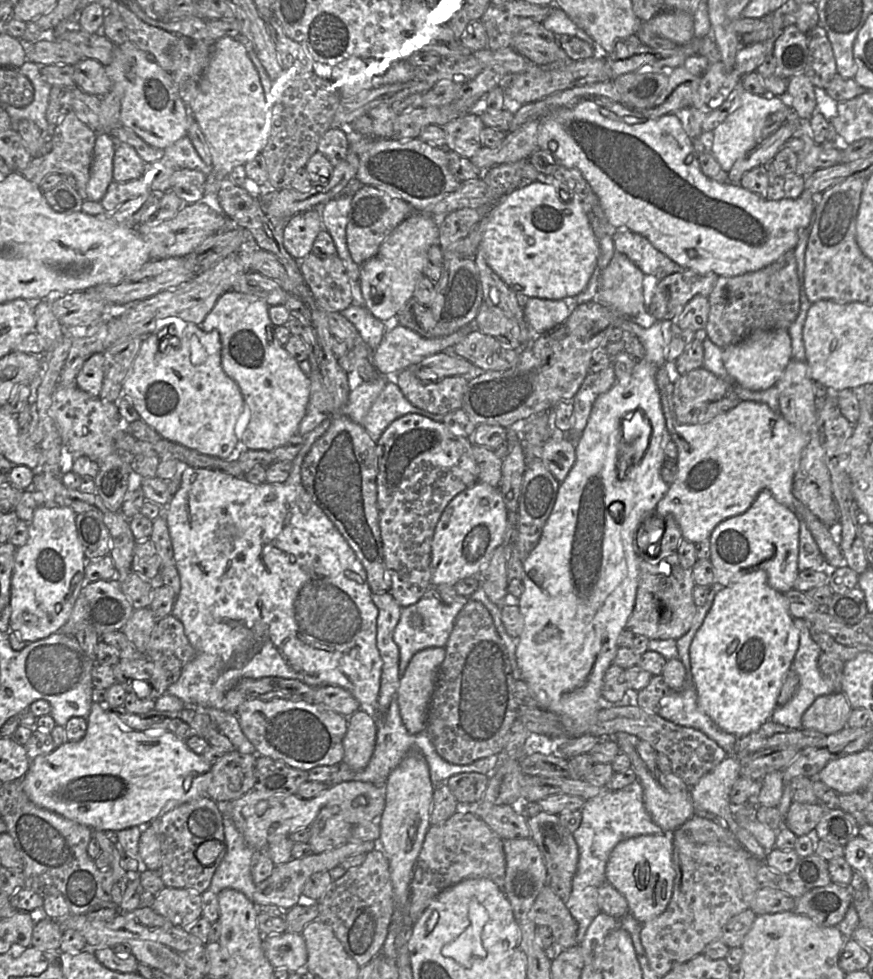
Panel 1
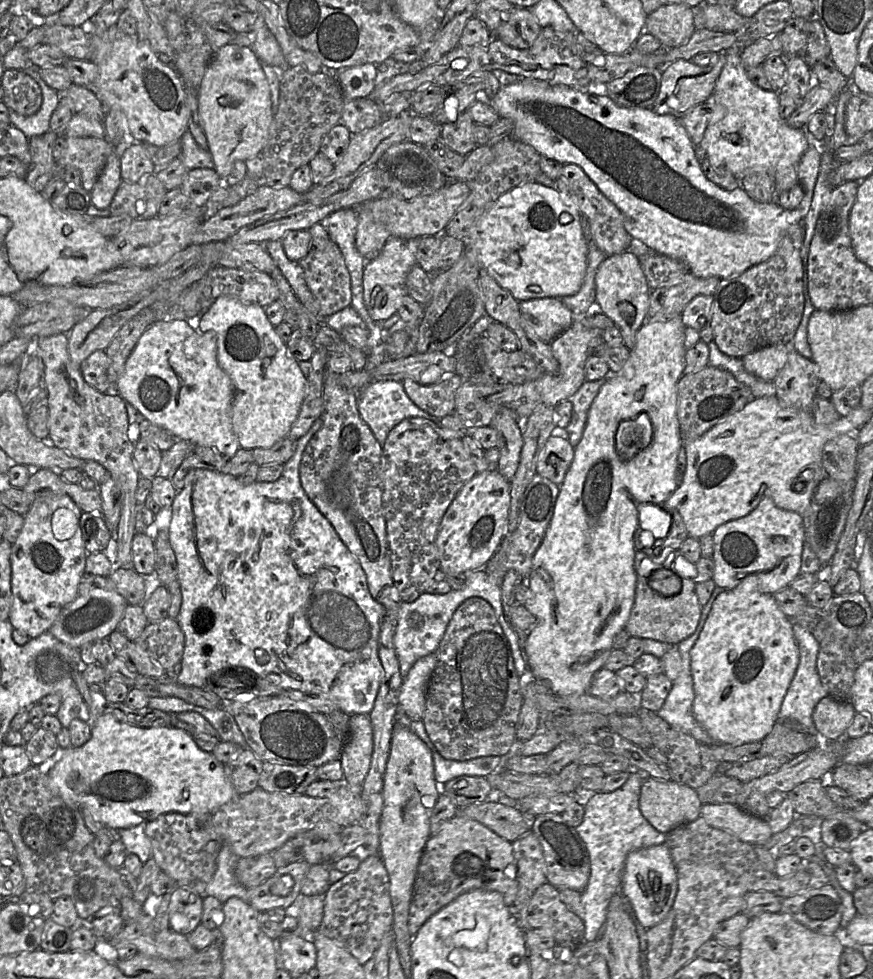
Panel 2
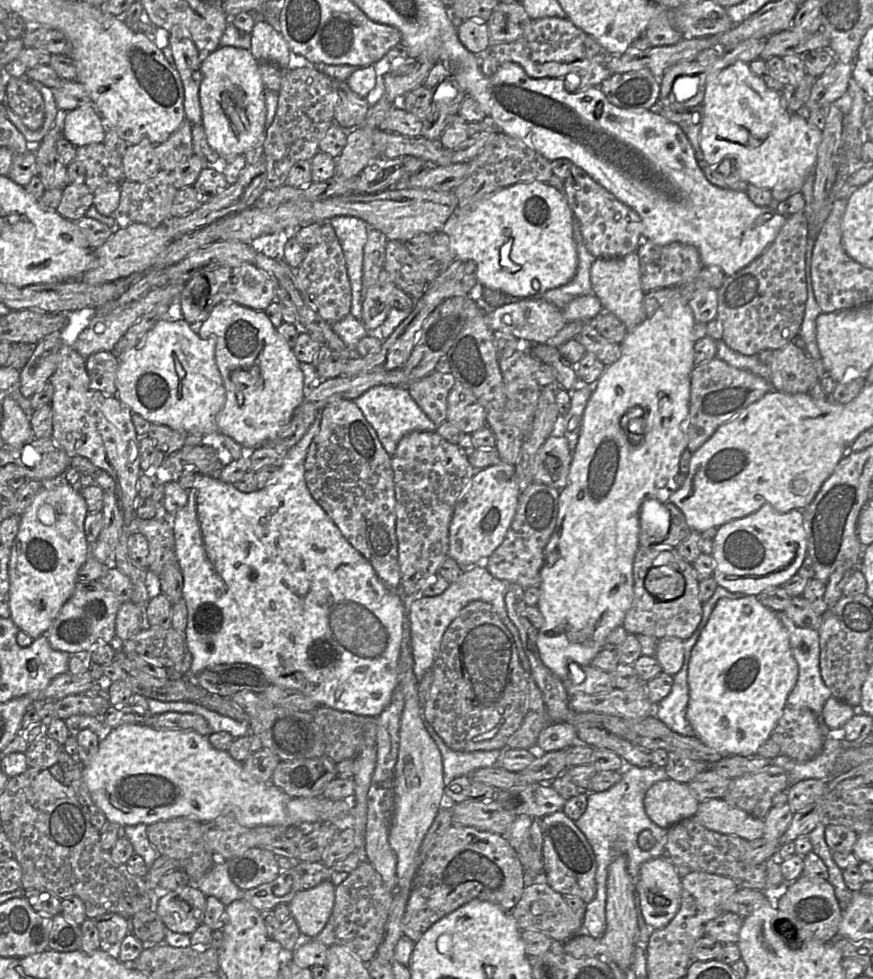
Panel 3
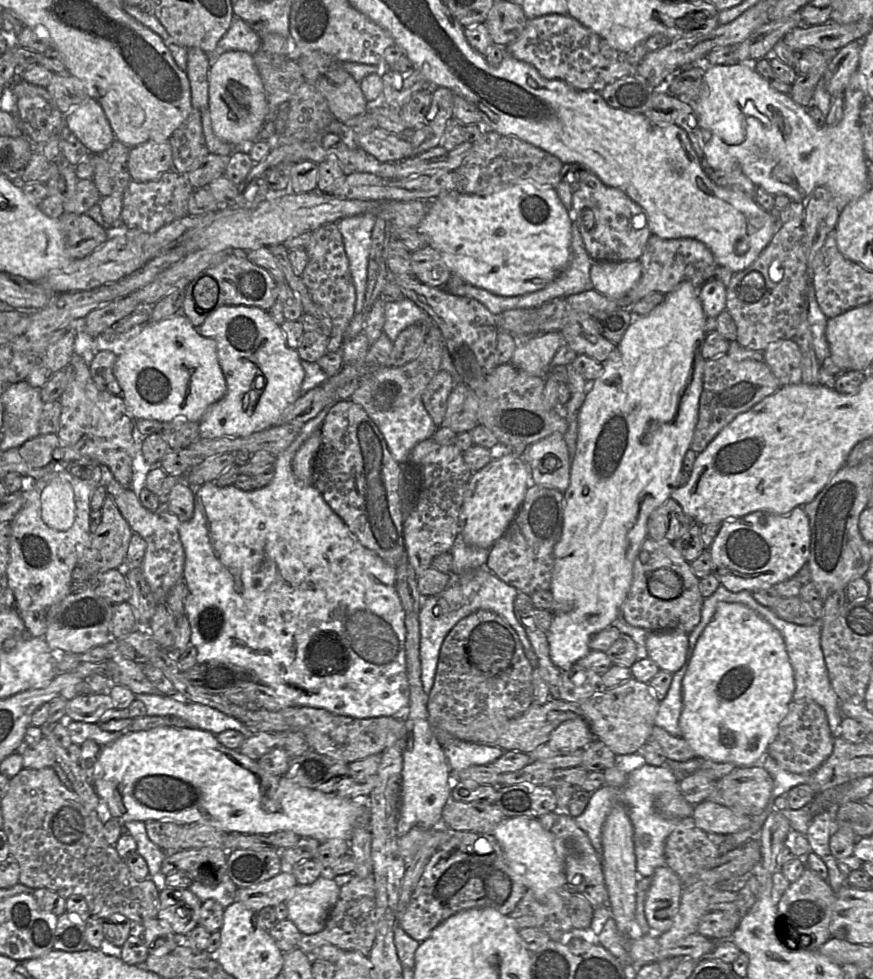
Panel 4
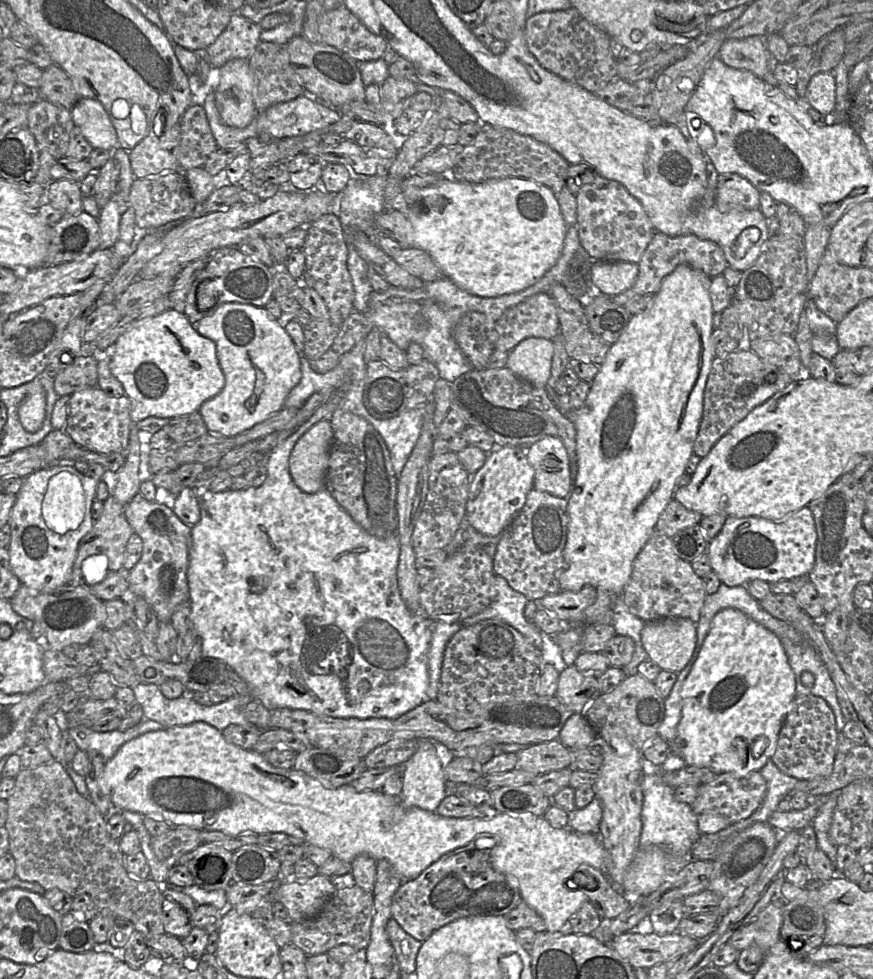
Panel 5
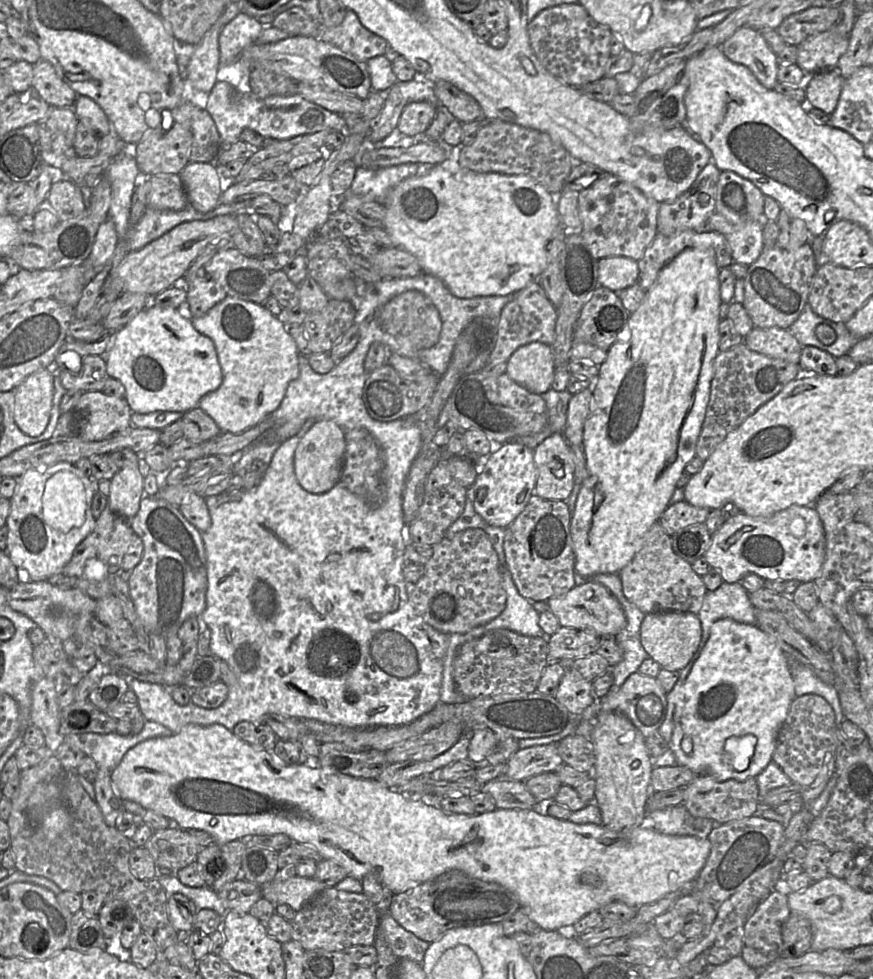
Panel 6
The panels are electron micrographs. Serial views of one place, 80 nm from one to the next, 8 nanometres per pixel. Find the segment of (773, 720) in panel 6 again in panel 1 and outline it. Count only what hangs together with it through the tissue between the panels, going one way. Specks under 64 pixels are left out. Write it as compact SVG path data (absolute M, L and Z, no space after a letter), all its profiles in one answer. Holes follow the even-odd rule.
M764 570L745 573L730 586L720 589L690 645L691 673L700 710L723 731L738 738L757 731L770 720L777 707L777 698L798 646L799 631L784 594L768 584Z

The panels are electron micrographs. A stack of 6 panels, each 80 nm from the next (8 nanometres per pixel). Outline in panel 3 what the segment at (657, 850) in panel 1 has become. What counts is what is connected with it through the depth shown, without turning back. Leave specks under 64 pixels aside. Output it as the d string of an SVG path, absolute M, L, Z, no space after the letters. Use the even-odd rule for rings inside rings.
M663 856L649 860L640 867L635 879L644 920L651 929L661 929L679 910L682 883L675 867Z

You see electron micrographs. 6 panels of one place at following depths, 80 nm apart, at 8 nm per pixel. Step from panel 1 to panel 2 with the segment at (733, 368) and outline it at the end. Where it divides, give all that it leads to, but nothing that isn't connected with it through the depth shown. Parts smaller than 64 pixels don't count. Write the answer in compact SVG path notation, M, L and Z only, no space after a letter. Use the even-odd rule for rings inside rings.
M777 344L759 348L742 357L745 370L764 381L774 381L785 366L791 344Z

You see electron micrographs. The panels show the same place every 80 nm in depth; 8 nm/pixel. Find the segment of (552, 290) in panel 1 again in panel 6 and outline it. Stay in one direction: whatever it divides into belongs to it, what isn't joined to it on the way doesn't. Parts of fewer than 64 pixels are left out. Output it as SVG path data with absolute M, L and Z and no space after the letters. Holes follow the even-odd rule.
M459 147L453 148L453 159L450 159L449 165L433 165L423 173L403 180L392 189L384 205L383 229L390 236L394 247L413 254L417 258L423 273L439 278L454 296L468 299L479 296L513 295L531 282L538 281L538 277L547 267L547 245L560 223L556 195L551 195L542 185L526 175L507 175L494 172L477 173L460 168L457 164L458 149Z

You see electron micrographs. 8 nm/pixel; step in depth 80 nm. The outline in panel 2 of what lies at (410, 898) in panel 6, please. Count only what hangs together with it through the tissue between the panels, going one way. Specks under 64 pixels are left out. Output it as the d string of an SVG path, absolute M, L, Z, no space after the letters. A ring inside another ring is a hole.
M456 815L427 840L413 887L408 927L415 936L422 925L459 895L484 889L499 892L511 907L518 892L516 865L510 842L476 820Z

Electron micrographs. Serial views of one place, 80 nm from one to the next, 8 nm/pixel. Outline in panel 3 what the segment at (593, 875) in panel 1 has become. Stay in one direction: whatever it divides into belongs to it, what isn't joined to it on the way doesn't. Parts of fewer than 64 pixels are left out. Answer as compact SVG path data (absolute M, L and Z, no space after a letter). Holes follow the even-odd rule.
M651 766L648 768L632 767L626 772L622 779L603 792L588 793L588 804L583 815L575 821L576 826L586 836L589 841L596 859L596 894L593 900L586 904L586 911L583 920L583 930L588 935L599 938L606 929L606 898L607 898L607 878L608 868L610 864L621 854L625 854L627 857L627 869L630 876L635 880L640 871L640 867L643 863L663 856L664 845L668 836L668 829L661 828L656 825L646 814L644 808L644 797L647 790L656 782L669 779L665 768ZM648 830L651 832L654 838L654 845L649 850L642 850L638 845L638 837L641 832Z

